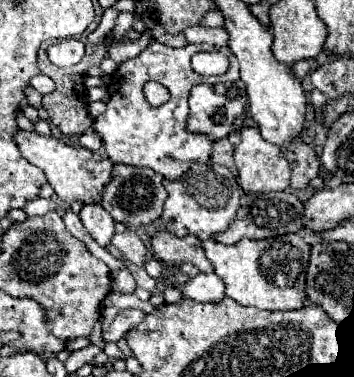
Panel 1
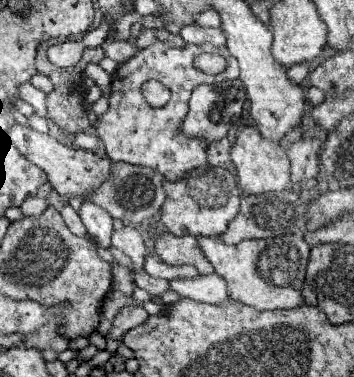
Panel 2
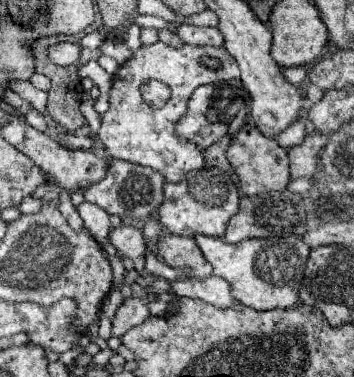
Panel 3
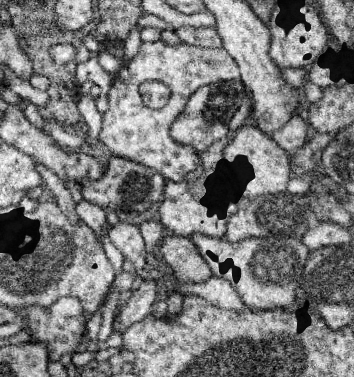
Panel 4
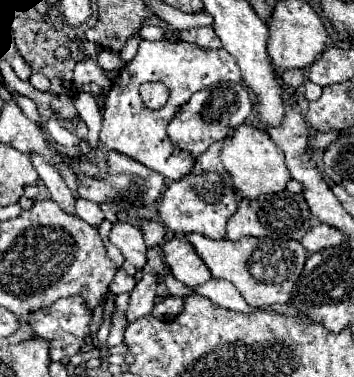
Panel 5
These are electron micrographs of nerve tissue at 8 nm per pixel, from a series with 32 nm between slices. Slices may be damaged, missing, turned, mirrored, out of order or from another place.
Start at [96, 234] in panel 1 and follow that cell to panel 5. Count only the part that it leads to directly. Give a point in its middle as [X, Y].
[89, 212]

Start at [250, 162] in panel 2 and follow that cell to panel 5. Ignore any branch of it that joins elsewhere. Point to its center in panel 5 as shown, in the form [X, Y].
[257, 168]

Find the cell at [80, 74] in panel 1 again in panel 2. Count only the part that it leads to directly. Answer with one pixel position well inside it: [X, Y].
[65, 105]

